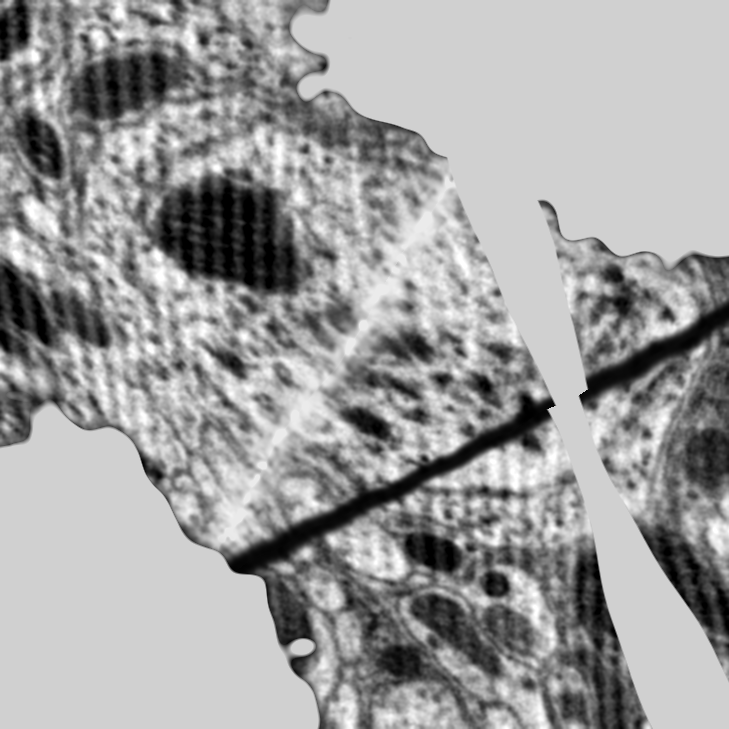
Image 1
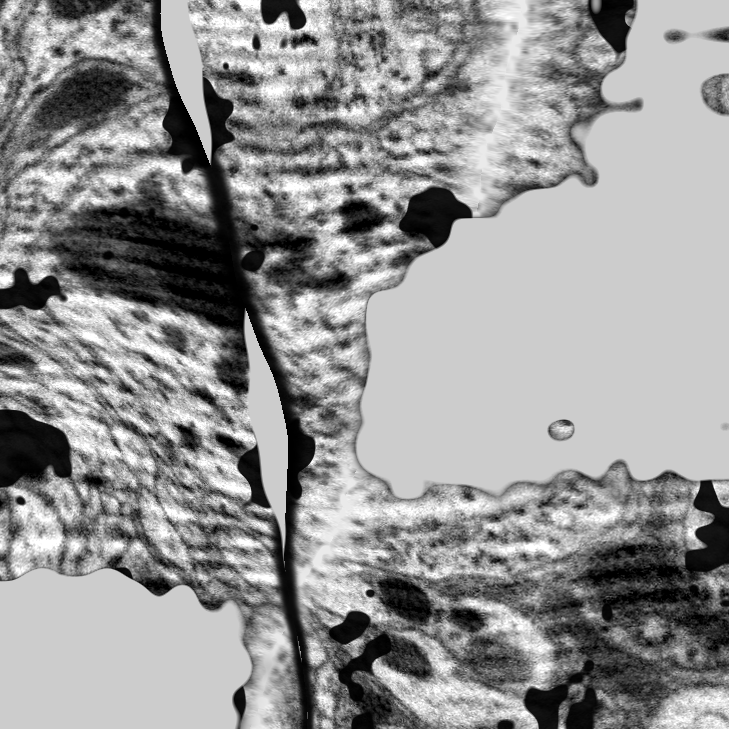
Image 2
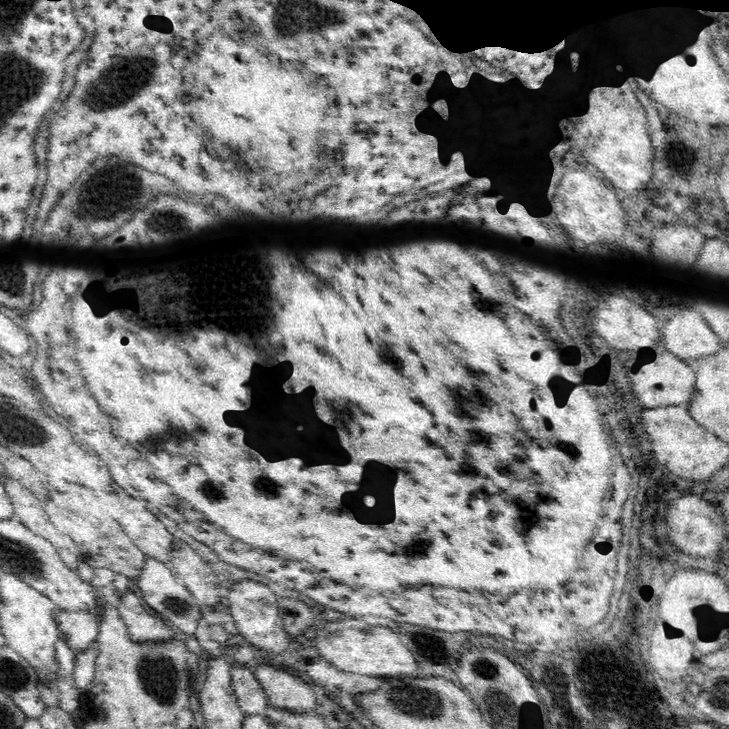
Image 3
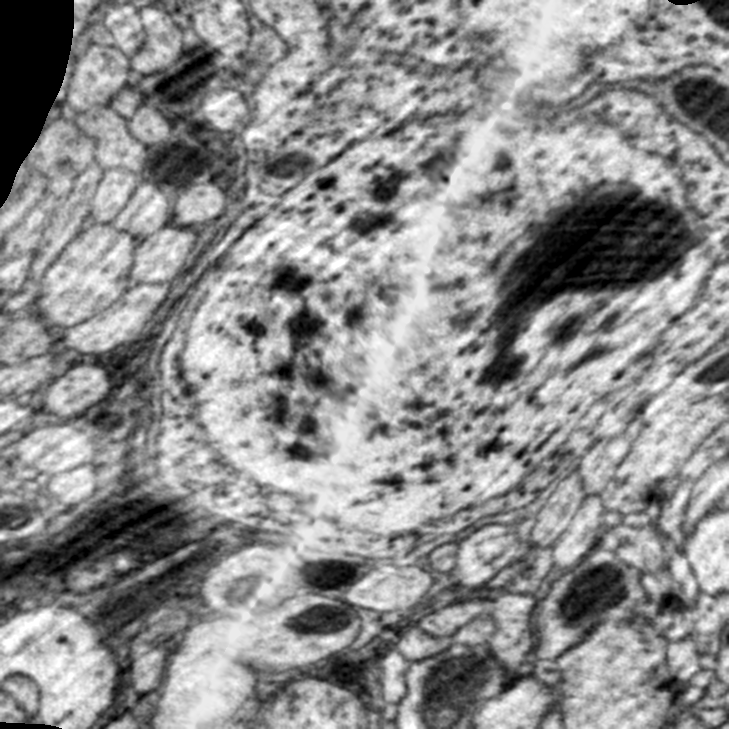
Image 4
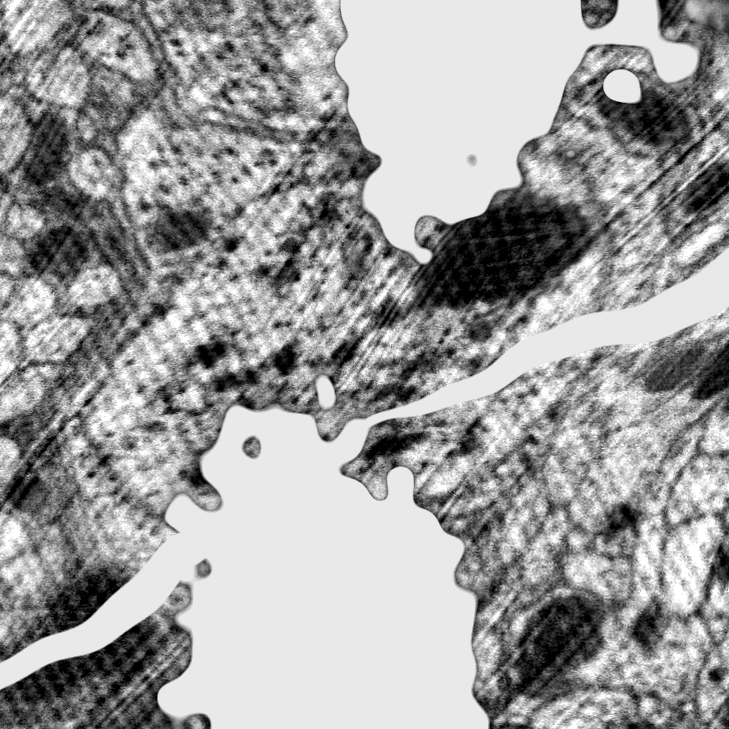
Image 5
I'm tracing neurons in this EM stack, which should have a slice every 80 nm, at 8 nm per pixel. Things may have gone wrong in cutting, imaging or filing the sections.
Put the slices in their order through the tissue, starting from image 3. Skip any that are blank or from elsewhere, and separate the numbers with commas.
3, 2, 4, 5, 1

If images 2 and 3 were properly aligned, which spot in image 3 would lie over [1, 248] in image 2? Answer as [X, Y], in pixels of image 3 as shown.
[45, 288]

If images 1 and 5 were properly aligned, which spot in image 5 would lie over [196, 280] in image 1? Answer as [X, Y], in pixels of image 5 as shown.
[524, 298]

